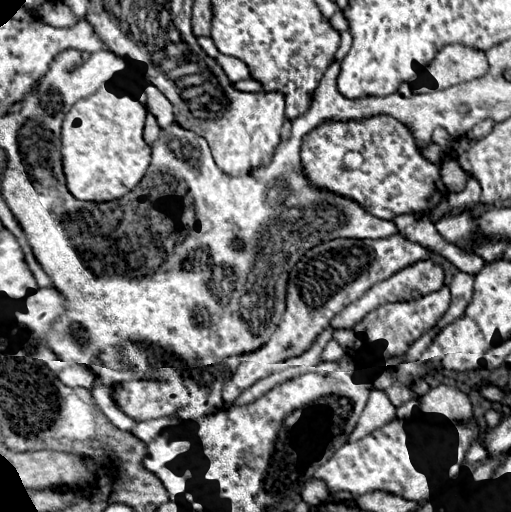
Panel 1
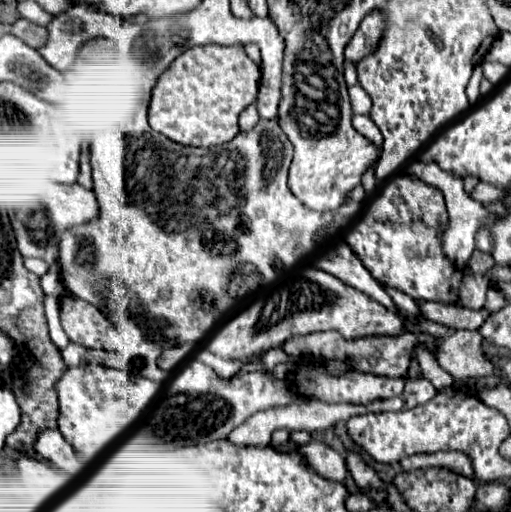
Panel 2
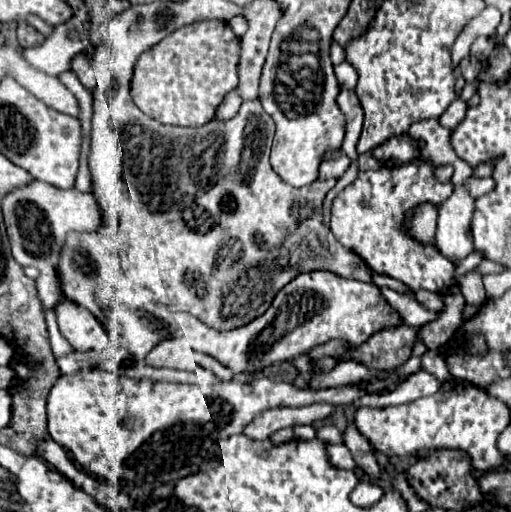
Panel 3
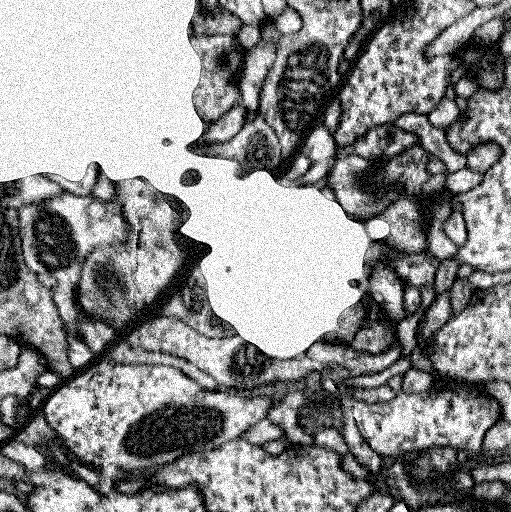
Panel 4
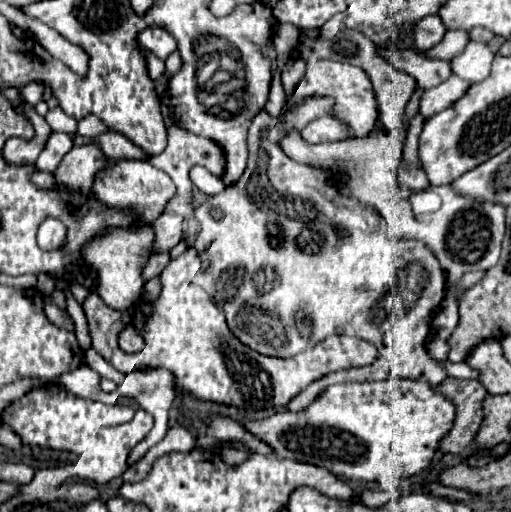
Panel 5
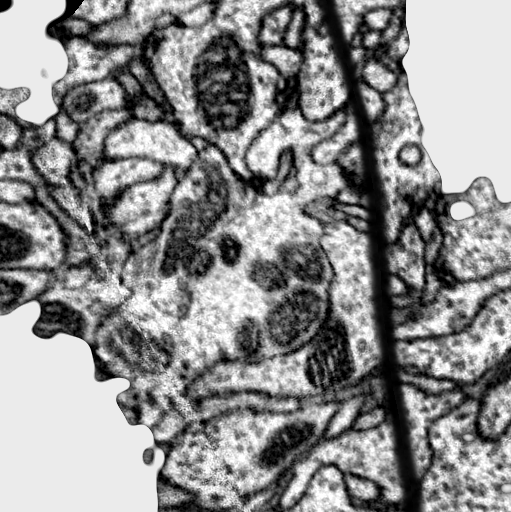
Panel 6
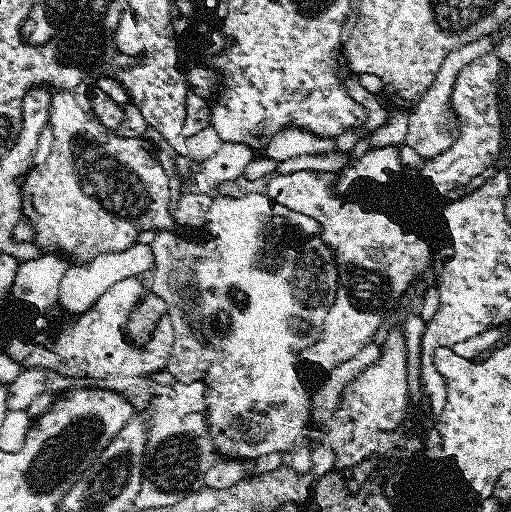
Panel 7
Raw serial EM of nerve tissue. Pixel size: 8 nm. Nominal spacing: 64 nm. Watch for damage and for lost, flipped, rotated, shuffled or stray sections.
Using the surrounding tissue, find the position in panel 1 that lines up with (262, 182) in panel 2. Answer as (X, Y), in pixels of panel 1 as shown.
(196, 187)

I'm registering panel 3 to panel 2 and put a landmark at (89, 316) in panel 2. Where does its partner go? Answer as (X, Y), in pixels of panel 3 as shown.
(83, 319)

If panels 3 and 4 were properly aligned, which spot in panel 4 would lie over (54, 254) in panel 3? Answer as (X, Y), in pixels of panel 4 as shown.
(71, 261)

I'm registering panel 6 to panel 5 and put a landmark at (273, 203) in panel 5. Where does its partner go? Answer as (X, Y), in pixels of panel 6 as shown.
(215, 209)

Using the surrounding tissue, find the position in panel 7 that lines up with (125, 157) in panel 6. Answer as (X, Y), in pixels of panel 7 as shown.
(95, 301)

